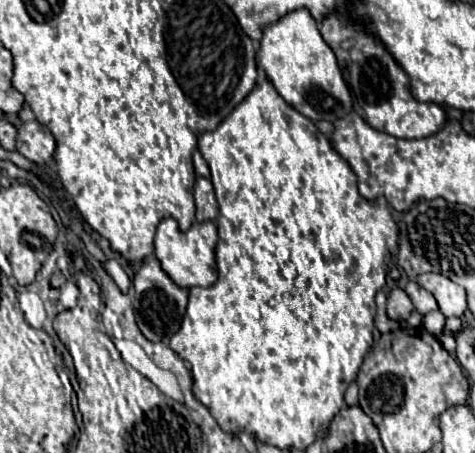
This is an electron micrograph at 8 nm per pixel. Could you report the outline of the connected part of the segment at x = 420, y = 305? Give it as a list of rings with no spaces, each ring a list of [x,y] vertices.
[[[409,279],[409,281],[407,281],[405,293],[409,295],[409,299],[413,301],[415,309],[417,309],[421,315],[425,315],[425,313],[437,309],[437,301],[435,301],[435,297],[433,297],[429,291],[425,291],[421,285],[417,285],[415,279]]]

